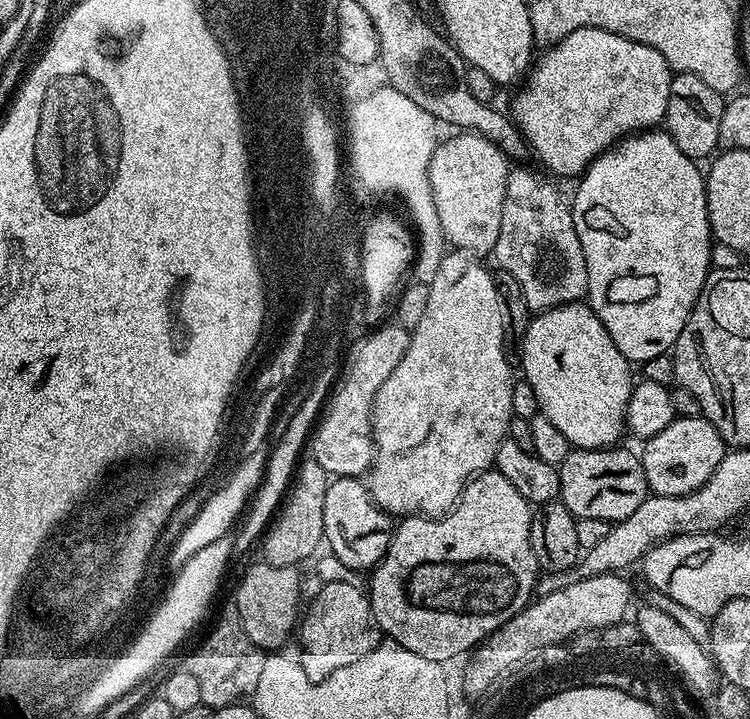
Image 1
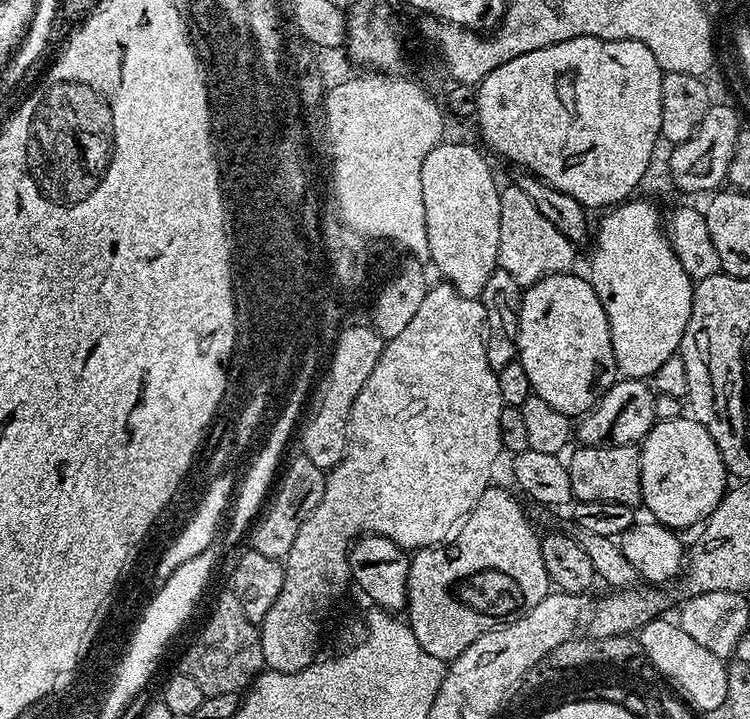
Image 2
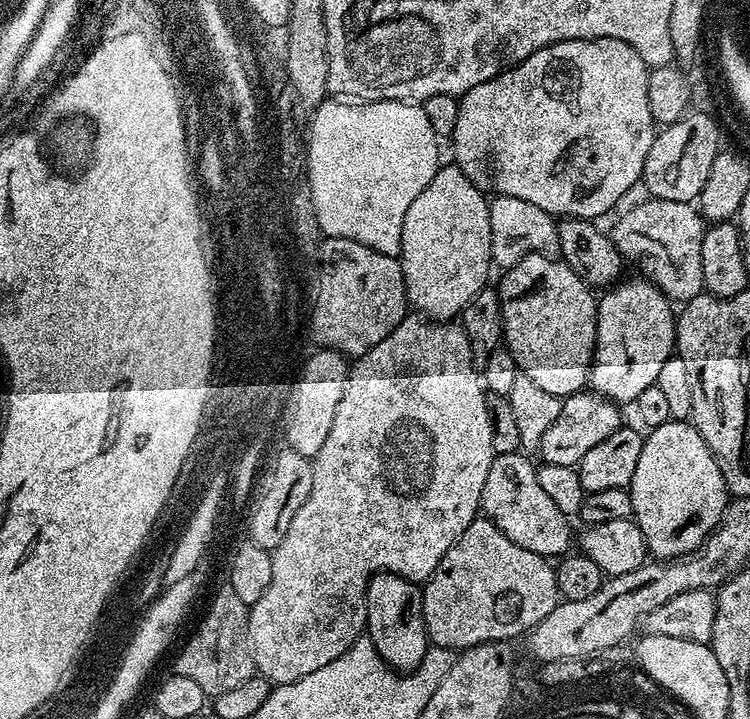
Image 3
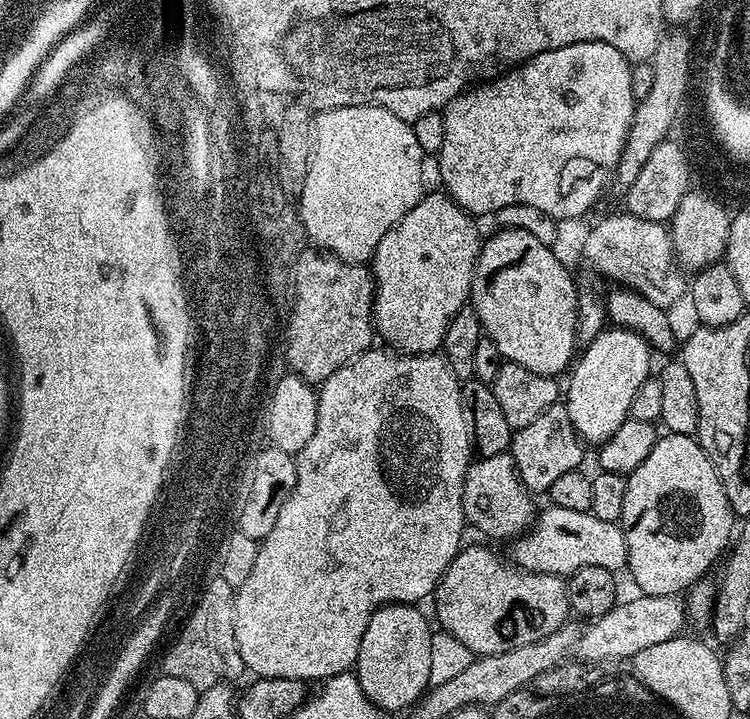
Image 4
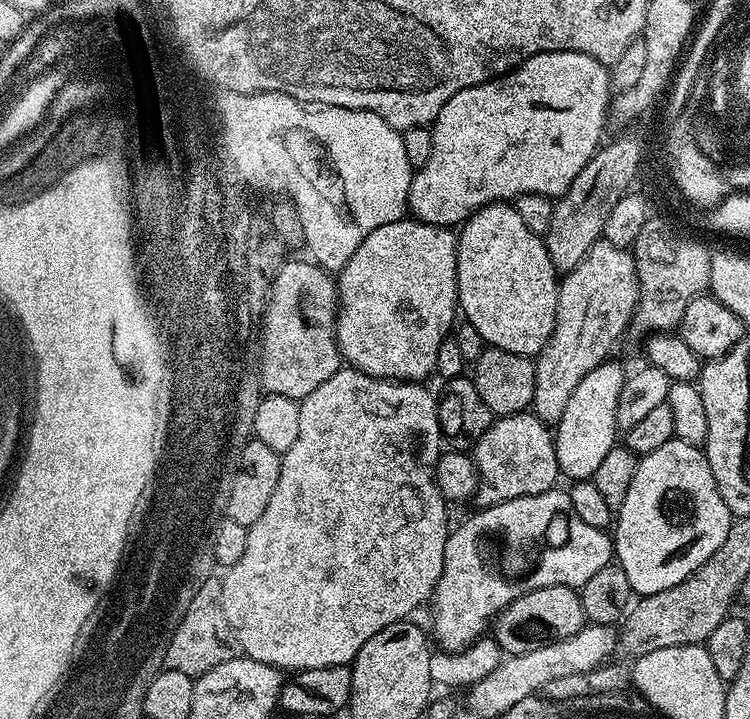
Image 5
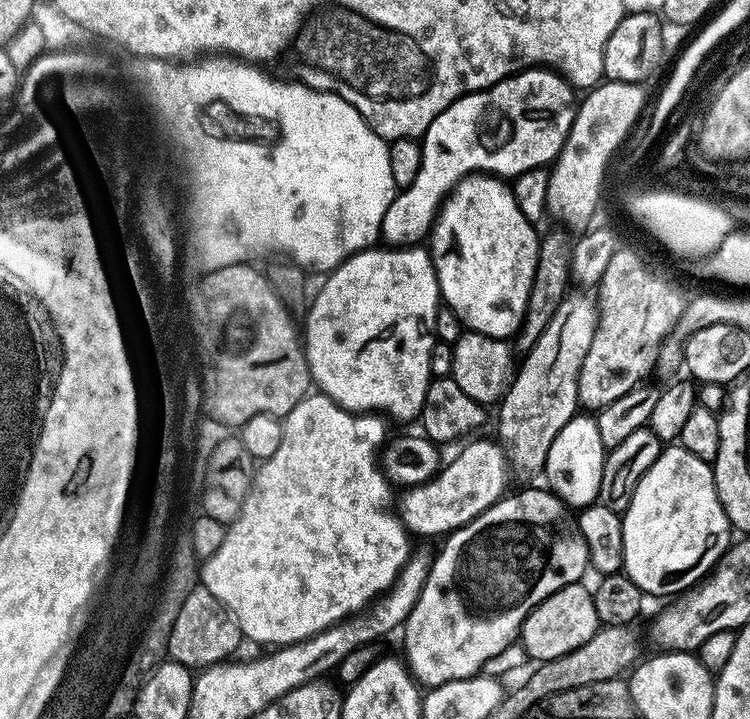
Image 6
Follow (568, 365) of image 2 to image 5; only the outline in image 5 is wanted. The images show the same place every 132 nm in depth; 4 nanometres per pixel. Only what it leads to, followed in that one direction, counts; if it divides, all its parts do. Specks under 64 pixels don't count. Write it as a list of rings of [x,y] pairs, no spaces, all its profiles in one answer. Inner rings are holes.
[[[511,203],[487,204],[464,221],[456,242],[458,308],[463,319],[472,324],[478,334],[482,334],[485,345],[510,350],[510,354],[539,356],[556,325],[559,293],[558,273],[550,262],[543,239],[526,230],[526,222],[522,222],[518,210]]]

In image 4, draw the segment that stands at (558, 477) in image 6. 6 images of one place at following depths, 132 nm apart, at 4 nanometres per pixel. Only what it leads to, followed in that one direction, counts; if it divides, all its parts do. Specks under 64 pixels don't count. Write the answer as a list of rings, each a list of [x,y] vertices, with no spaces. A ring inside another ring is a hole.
[[[605,327],[587,345],[584,353],[571,365],[566,384],[566,403],[570,422],[581,440],[588,446],[604,444],[630,419],[628,411],[638,386],[650,379],[653,349],[647,340],[627,327]]]

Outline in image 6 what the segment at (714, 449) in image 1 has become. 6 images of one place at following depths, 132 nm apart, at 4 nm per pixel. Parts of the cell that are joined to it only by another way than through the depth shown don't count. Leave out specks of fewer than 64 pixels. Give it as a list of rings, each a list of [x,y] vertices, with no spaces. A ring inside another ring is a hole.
[[[668,446],[660,457],[642,474],[642,482],[630,498],[630,506],[622,513],[624,566],[623,575],[629,576],[649,597],[676,598],[700,583],[709,572],[719,565],[721,556],[728,551],[734,540],[734,529],[716,489],[716,474],[707,460],[690,454],[679,446]]]

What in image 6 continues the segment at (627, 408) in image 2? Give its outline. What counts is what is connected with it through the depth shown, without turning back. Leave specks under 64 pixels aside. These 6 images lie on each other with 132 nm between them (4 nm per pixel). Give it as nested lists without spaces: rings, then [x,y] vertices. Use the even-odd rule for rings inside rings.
[[[469,439],[464,449],[445,463],[440,471],[427,480],[424,484],[413,484],[407,489],[404,496],[404,520],[405,523],[420,536],[440,536],[447,537],[450,532],[457,532],[462,526],[466,526],[478,514],[490,510],[500,500],[503,500],[508,488],[508,468],[510,469],[510,457],[503,443],[495,444],[492,440],[472,440]]]

